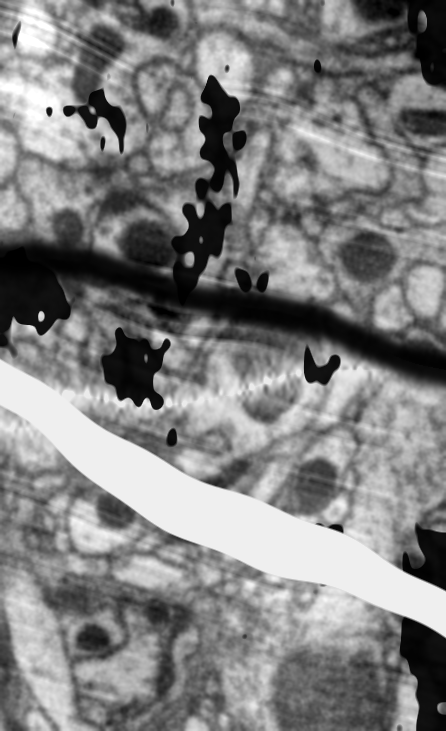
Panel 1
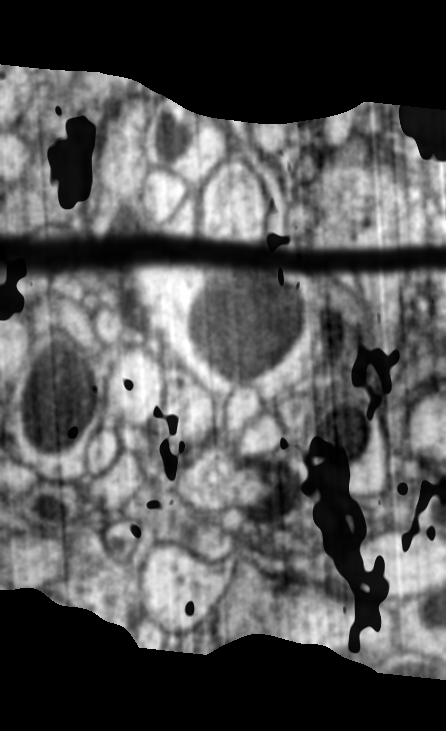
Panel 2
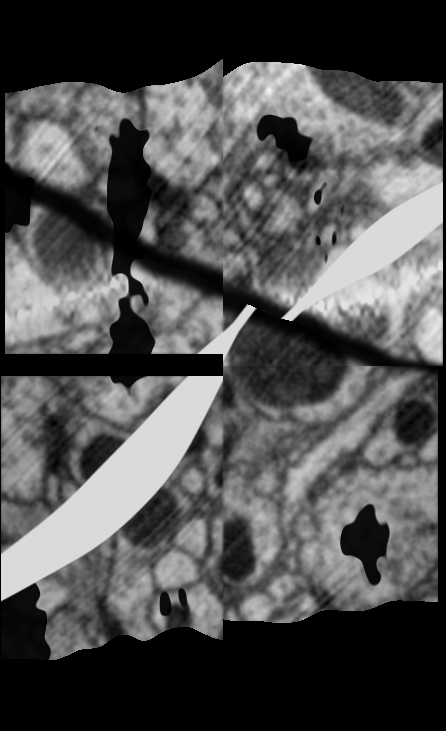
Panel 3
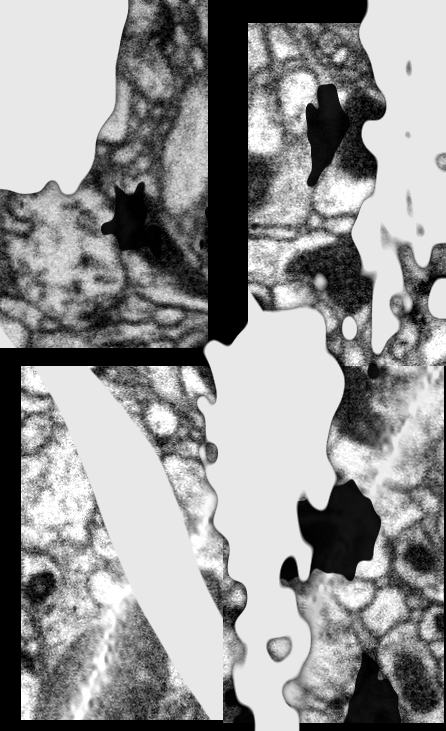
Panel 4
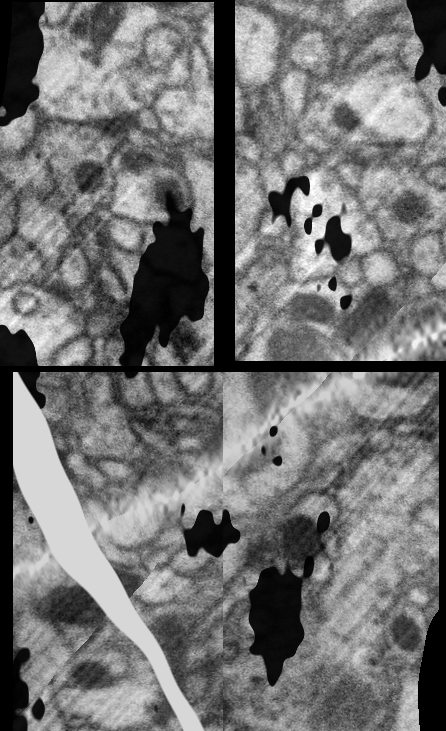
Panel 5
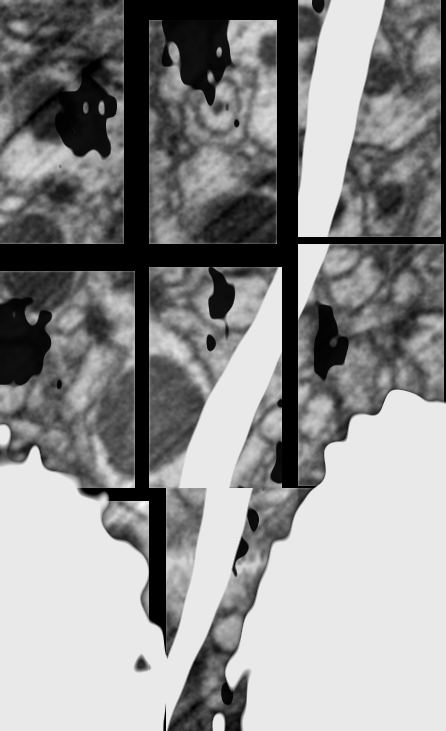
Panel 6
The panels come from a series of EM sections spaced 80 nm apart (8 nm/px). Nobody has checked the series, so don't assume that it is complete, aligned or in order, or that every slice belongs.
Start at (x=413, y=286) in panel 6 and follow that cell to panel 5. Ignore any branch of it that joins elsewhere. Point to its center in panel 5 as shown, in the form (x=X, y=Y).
(x=72, y=270)

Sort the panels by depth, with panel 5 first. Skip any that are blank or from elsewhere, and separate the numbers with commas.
5, 1, 3, 6, 2, 4

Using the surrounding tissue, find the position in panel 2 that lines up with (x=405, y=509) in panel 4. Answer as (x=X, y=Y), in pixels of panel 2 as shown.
(x=11, y=495)

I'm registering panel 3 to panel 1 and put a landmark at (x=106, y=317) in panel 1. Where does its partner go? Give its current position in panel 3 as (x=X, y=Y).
(x=191, y=242)

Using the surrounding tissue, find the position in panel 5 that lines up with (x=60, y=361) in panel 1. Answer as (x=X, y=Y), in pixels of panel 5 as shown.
(x=86, y=384)

